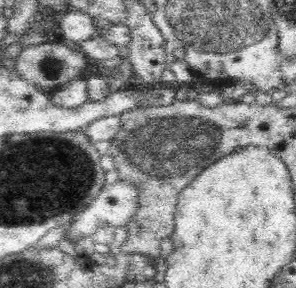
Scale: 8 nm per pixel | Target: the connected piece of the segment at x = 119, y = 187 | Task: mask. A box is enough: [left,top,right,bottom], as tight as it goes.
[64,180,139,243]

